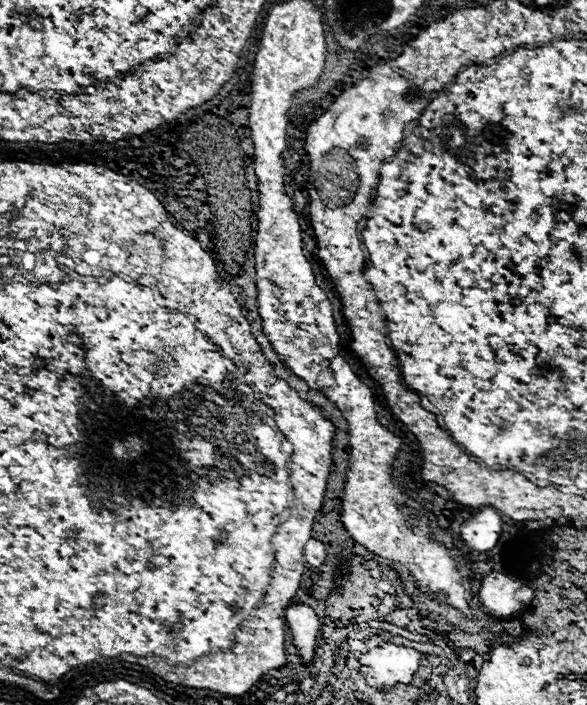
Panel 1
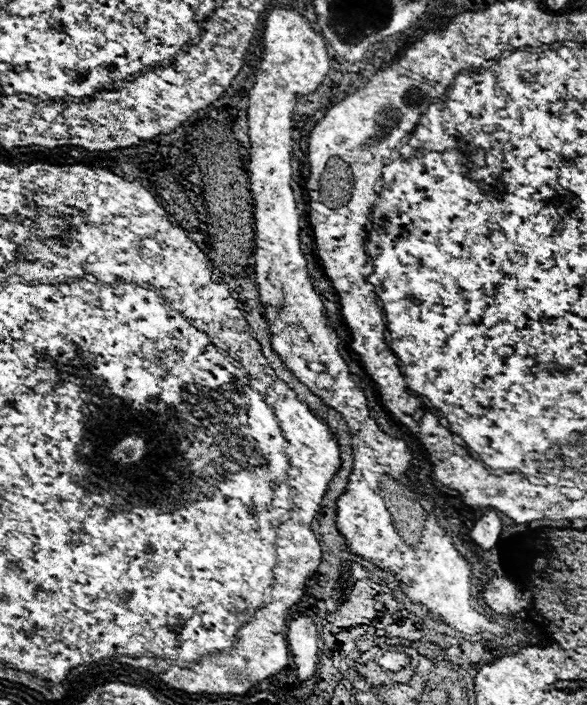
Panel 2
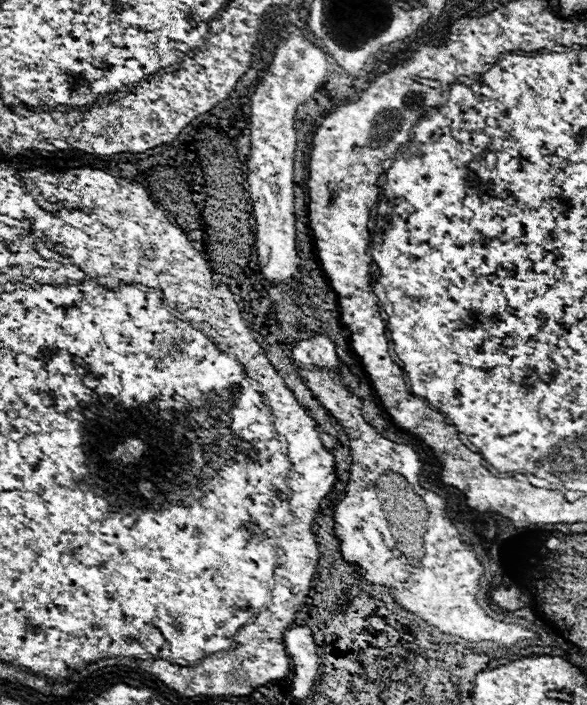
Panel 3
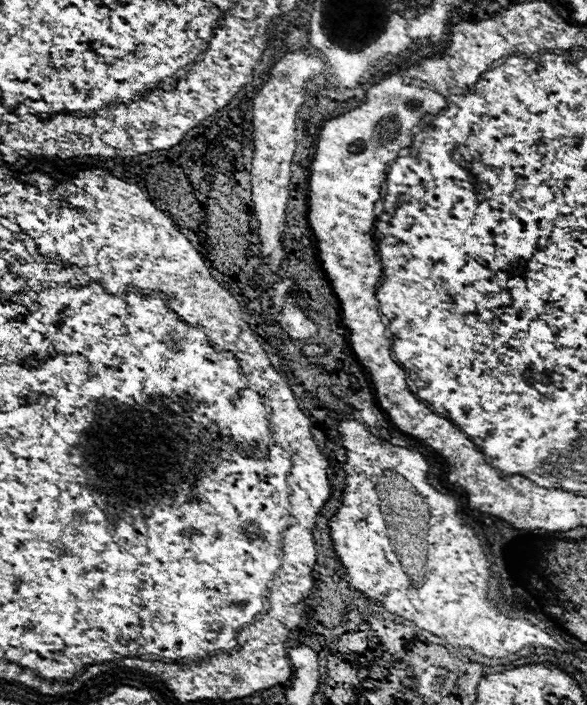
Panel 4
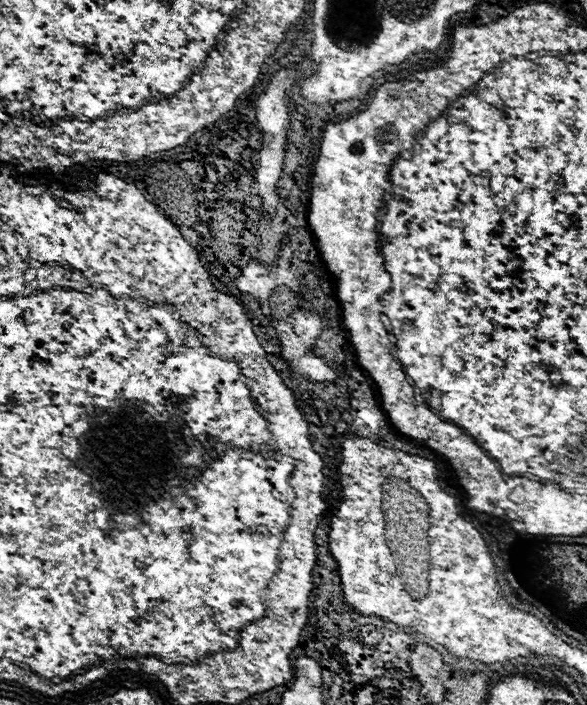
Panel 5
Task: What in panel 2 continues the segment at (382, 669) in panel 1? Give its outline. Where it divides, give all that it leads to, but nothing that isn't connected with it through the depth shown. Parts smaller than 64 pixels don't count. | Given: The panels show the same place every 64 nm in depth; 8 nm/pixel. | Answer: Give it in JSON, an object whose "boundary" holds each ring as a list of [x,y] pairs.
{"boundary":[[[384,650],[380,656],[376,656],[376,662],[384,668],[384,670],[400,670],[402,666],[408,664],[408,658],[404,654],[398,654],[394,650]]]}

